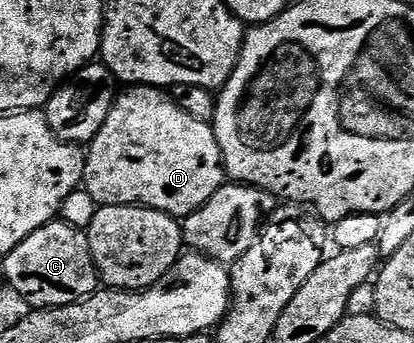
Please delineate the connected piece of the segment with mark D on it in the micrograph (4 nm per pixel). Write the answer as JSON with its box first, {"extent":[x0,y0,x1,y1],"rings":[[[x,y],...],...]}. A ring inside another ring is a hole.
{"extent":[83,86,226,218],"rings":[[[132,86],[125,94],[117,95],[115,104],[112,105],[110,114],[106,122],[98,130],[98,134],[86,148],[86,159],[84,161],[83,187],[90,195],[96,199],[97,205],[106,204],[135,204],[145,208],[156,208],[160,212],[167,212],[169,216],[177,218],[187,218],[194,210],[198,210],[207,200],[213,196],[218,189],[224,187],[226,183],[226,173],[224,170],[224,155],[220,149],[220,143],[216,141],[215,127],[207,120],[194,118],[179,103],[171,100],[169,93],[162,88],[150,88],[147,86]]]}

